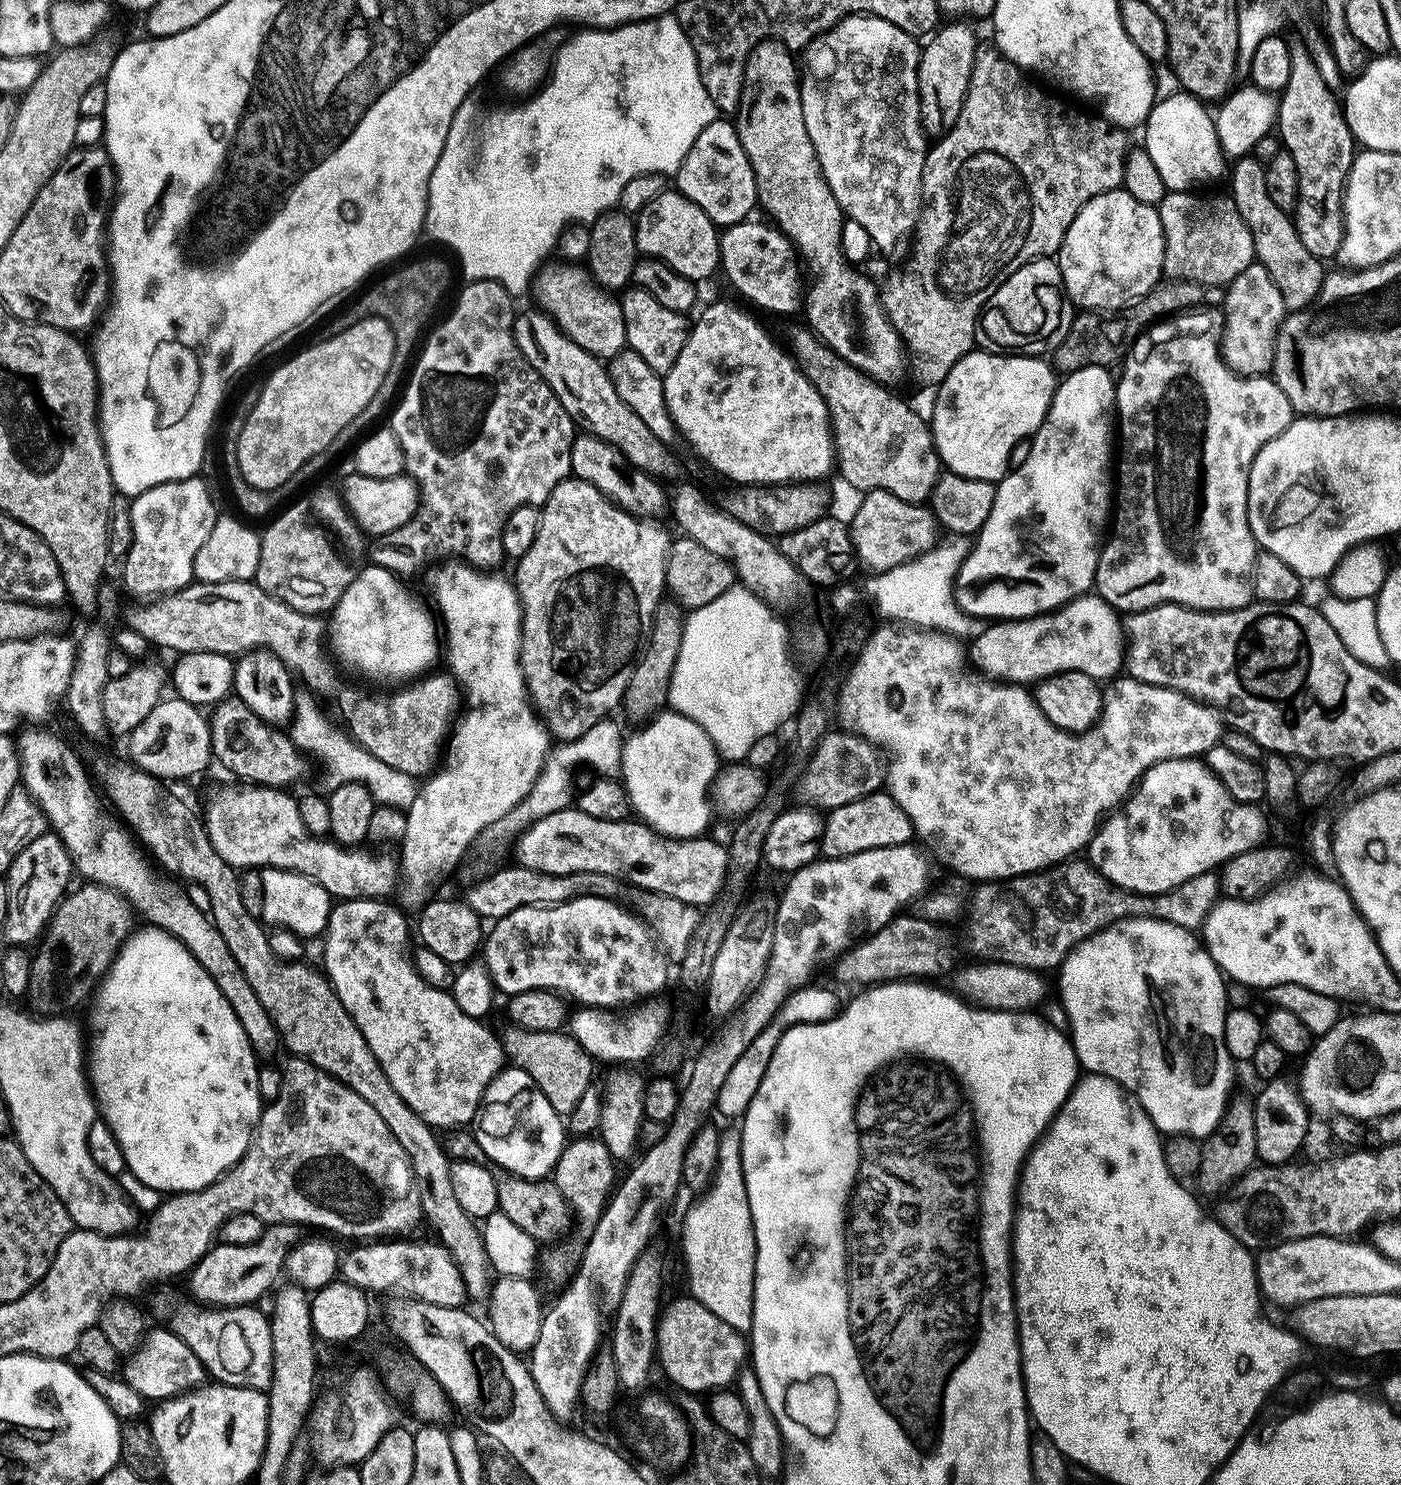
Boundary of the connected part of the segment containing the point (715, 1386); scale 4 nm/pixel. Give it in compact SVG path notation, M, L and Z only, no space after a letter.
M688 1294L661 1311L656 1325L656 1352L665 1374L688 1394L727 1389L746 1364L745 1337Z

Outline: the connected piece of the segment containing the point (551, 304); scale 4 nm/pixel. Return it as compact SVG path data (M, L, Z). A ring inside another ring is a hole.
M548 262L537 271L534 277L534 292L536 288L536 300L539 311L545 312L554 323L563 330L582 350L586 350L592 356L601 360L613 360L625 351L628 339L626 338L626 326L622 318L622 306L620 300L615 295L605 294L597 288L591 278L591 273L587 267L576 264L552 264Z

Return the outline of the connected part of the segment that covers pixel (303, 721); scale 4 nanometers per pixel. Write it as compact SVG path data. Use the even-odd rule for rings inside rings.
M300 690L293 695L294 713L290 721L291 728L293 727L292 732L290 731L292 745L309 757L311 757L310 755L317 756L337 776L335 778L337 781L353 780L363 784L368 795L372 797L376 804L385 804L406 810L416 797L418 791L417 777L378 761L366 749L361 748L349 735L346 735L343 731L338 732L324 718L323 714L312 705L312 699L314 699L313 693L308 690Z

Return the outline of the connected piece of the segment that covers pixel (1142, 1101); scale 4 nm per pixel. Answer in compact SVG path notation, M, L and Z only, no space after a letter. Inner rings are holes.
M1130 916L1126 920L1116 920L1113 924L1107 924L1100 931L1093 932L1090 938L1086 938L1068 953L1067 958L1058 966L1059 972L1060 997L1058 1000L1068 1016L1067 1027L1070 1029L1072 1049L1076 1052L1079 1067L1088 1074L1109 1076L1125 1092L1134 1094L1135 1103L1139 1104L1140 1109L1152 1120L1157 1133L1197 1138L1211 1136L1220 1127L1220 1120L1230 1108L1230 1097L1233 1095L1231 1092L1234 1059L1228 1053L1227 1044L1224 1041L1226 1013L1224 982L1226 983L1226 980L1219 966L1213 962L1212 955L1198 939L1197 933L1182 926L1174 926L1165 920L1155 920L1153 916Z

